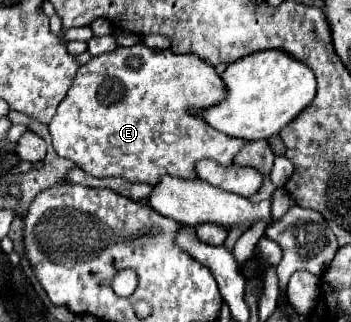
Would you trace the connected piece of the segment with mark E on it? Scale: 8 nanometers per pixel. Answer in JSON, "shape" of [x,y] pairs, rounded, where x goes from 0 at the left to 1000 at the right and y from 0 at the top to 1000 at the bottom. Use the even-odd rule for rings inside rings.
{"shape":[[[385,137],[373,149],[339,143],[322,161],[271,174],[225,211],[208,267],[140,379],[151,460],[168,484],[208,497],[231,528],[271,553],[339,547],[362,565],[407,565],[430,578],[442,578],[459,547],[561,559],[561,503],[607,497],[630,516],[658,516],[687,453],[698,453],[698,441],[618,410],[573,360],[544,348],[550,335],[613,329],[641,311],[641,292],[641,255],[613,224],[613,205],[573,193],[561,168],[527,174],[487,155],[430,155],[413,137]]]}

